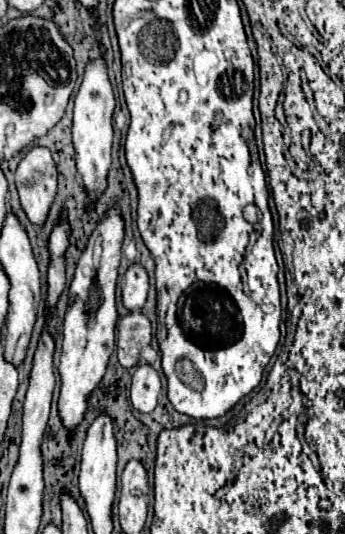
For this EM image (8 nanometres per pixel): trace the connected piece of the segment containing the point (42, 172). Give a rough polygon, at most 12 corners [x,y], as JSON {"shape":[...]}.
{"shape":[[32,147],[16,169],[20,203],[34,225],[56,195],[48,147]]}

